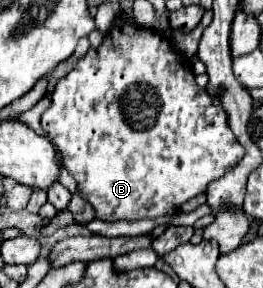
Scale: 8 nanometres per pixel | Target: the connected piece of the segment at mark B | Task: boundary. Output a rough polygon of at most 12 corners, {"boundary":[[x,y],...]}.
{"boundary":[[119,19],[41,125],[101,221],[243,157],[171,39]]}

